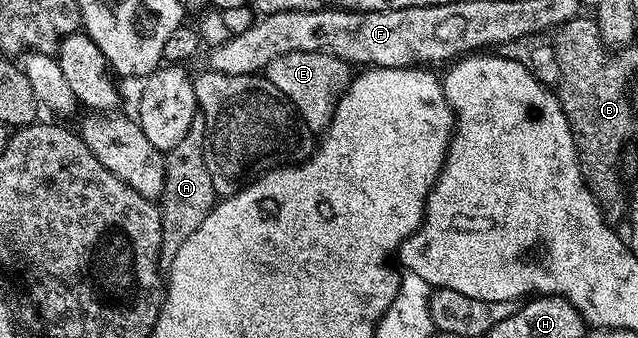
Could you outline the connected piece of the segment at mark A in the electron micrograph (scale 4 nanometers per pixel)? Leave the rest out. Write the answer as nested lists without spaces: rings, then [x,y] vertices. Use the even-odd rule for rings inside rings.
[[[199,116],[192,120],[184,140],[171,150],[165,151],[166,167],[164,168],[164,188],[160,199],[160,224],[162,225],[162,269],[168,272],[172,268],[172,260],[176,260],[176,252],[204,224],[208,212],[216,205],[216,195],[212,188],[212,176],[208,176],[208,164],[204,160],[206,147],[206,129],[204,120]]]

